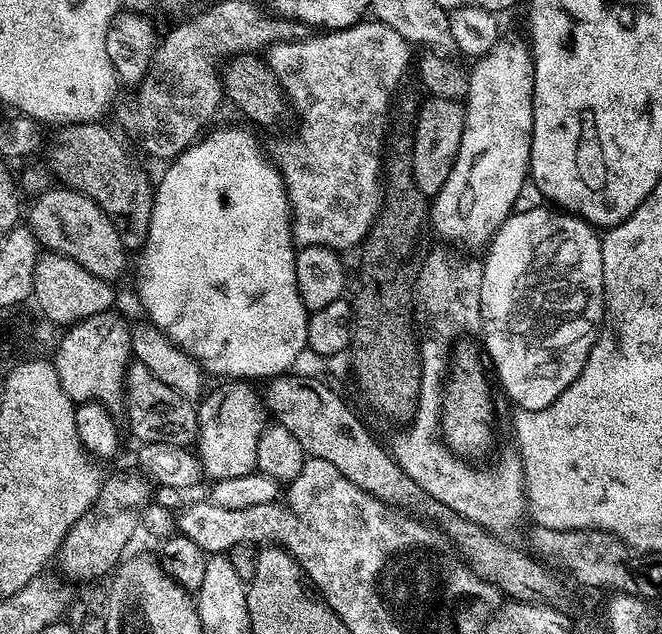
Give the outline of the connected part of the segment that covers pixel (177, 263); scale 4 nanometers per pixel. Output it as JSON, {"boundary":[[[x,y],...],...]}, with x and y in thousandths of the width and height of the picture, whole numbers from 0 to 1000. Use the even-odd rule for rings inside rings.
{"boundary":[[[332,202],[328,208],[316,207],[313,213],[307,218],[296,221],[289,232],[279,235],[276,244],[270,244],[260,257],[255,257],[252,262],[254,273],[249,274],[243,284],[239,284],[239,295],[234,298],[233,308],[230,311],[230,349],[227,350],[227,369],[221,375],[215,396],[210,399],[211,404],[211,437],[205,442],[205,454],[211,459],[211,479],[225,492],[227,508],[234,517],[242,519],[243,524],[261,536],[270,549],[275,549],[276,554],[284,562],[292,562],[302,576],[311,577],[316,588],[325,587],[326,591],[332,593],[337,587],[352,587],[352,595],[361,596],[369,603],[382,603],[391,593],[402,593],[400,596],[412,596],[415,593],[434,588],[441,573],[453,562],[453,554],[458,557],[462,549],[462,487],[456,470],[452,467],[447,459],[450,457],[450,445],[447,443],[447,399],[450,396],[449,386],[441,377],[441,326],[435,317],[435,301],[429,292],[429,284],[423,279],[421,263],[409,251],[405,252],[402,248],[393,241],[393,227],[373,208],[369,202]]]}

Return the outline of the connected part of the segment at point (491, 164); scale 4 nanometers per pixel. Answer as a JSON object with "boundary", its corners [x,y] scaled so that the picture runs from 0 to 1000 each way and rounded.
{"boundary":[[[757,66],[746,79],[718,96],[707,118],[707,148],[701,174],[698,230],[692,230],[692,249],[686,249],[686,268],[668,300],[650,322],[650,360],[671,379],[696,385],[701,391],[730,393],[748,374],[754,360],[772,342],[781,326],[779,314],[799,282],[804,256],[804,144],[807,142],[807,104],[804,84],[785,69]]]}

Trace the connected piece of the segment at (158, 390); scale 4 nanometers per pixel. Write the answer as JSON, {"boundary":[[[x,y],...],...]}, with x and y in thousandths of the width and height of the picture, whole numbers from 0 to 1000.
{"boundary":[[[204,571],[187,582],[184,632],[193,648],[193,675],[218,703],[284,703],[299,686],[299,650],[292,632],[275,629],[251,603],[239,603],[221,577]]]}

